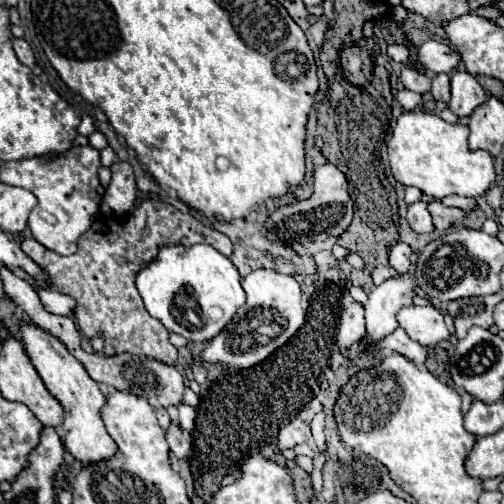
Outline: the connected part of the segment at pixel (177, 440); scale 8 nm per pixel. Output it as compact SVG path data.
M173 422L167 428L167 442L171 446L171 452L177 458L189 460L189 456L191 456L191 442L185 438L185 434L181 432L181 428L177 424L173 424Z

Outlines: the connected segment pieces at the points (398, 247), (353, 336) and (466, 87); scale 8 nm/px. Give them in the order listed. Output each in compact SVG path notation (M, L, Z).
M397 242L389 248L389 264L397 272L407 272L409 270L409 256L411 256L411 248L405 242Z
M351 302L341 310L341 320L339 320L339 348L349 348L351 344L359 342L365 336L365 310L363 304Z
M455 72L451 76L451 102L449 110L459 118L471 116L477 104L485 104L487 94L479 86L479 82L467 72Z

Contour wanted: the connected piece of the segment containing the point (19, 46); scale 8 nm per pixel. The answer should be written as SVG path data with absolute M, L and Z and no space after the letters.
M13 38L13 50L15 50L15 54L17 54L17 58L19 58L21 64L33 68L33 64L35 64L35 56L33 56L29 44L27 44L23 38Z

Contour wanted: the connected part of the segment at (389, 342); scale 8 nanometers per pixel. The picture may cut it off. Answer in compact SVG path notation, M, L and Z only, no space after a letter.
M397 328L393 334L373 342L375 348L383 348L383 350L393 350L393 352L399 352L401 356L413 360L415 364L423 364L425 358L427 358L427 348L413 342L401 328Z

